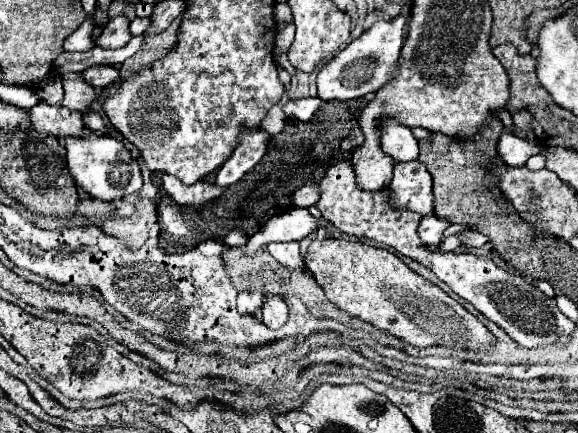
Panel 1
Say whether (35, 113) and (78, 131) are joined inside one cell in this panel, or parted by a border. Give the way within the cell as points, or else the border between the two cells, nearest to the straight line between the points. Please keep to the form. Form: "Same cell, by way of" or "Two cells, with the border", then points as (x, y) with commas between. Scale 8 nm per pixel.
Same cell, by way of (38, 115), (56, 124)

